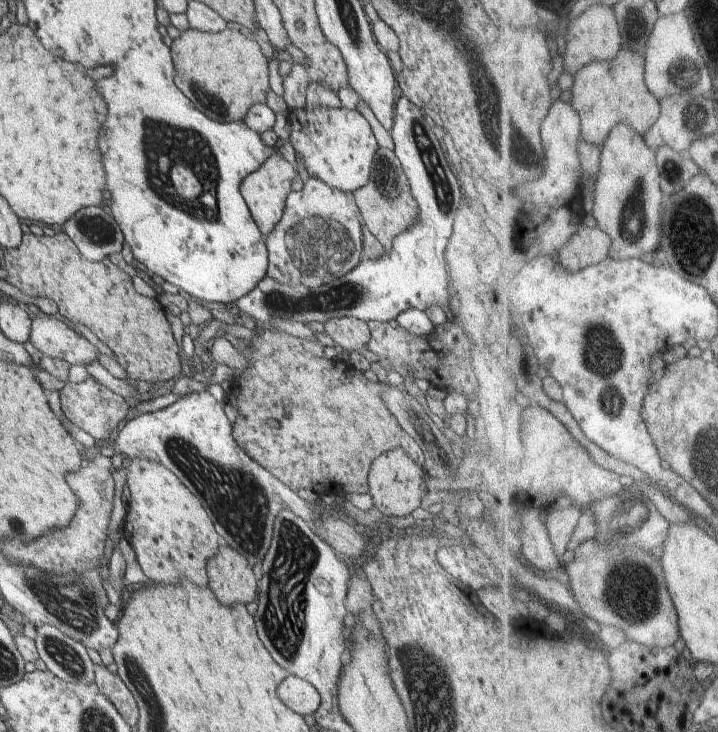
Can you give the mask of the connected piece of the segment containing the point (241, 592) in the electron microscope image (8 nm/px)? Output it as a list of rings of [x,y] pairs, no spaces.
[[[222,542],[218,552],[207,560],[207,584],[224,606],[252,602],[259,588],[252,567],[232,545]]]

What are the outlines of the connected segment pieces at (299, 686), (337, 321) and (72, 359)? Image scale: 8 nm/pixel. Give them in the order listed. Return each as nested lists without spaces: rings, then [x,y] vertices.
[[[288,675],[278,686],[278,698],[286,704],[290,710],[310,716],[314,714],[321,703],[319,692],[303,678],[296,675]]]
[[[336,317],[323,323],[325,332],[348,352],[367,346],[371,337],[368,323],[354,317]]]
[[[39,314],[32,319],[29,341],[44,357],[83,366],[98,361],[98,349],[53,315]]]

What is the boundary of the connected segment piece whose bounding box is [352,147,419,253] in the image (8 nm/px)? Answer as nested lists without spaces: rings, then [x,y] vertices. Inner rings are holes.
[[[378,147],[374,155],[370,182],[352,193],[353,200],[361,212],[362,222],[382,244],[385,252],[393,248],[393,240],[413,225],[419,217],[419,206],[412,196],[410,185],[401,162],[393,150]]]

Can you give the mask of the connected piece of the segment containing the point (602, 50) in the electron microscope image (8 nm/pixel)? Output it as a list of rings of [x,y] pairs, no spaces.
[[[597,4],[588,9],[588,12],[582,18],[576,18],[570,26],[570,36],[567,37],[566,72],[580,72],[586,64],[592,64],[596,61],[611,61],[620,56],[620,53],[626,48],[626,38],[622,32],[621,22],[618,20],[617,10],[609,4]]]

